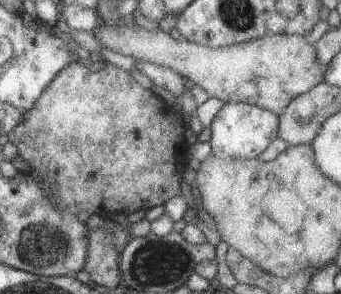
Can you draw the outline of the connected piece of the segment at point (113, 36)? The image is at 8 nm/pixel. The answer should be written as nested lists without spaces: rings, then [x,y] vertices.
[[[104,23],[99,24],[92,33],[101,46],[176,69],[224,103],[248,103],[277,115],[285,113],[292,99],[324,81],[325,67],[319,61],[316,47],[307,42],[308,37],[302,35],[269,33],[259,39],[216,48],[189,41],[185,37],[175,39],[160,27],[152,30],[138,24],[120,26]]]

